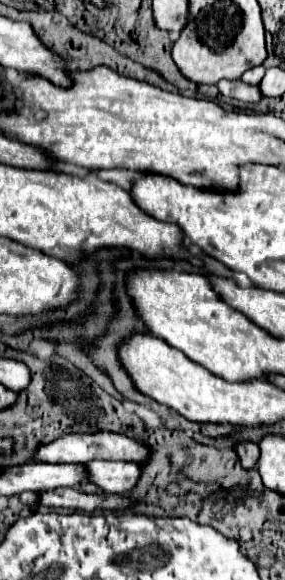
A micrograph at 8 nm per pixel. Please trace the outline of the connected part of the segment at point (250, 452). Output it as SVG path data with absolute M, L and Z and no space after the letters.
M241 441L241 443L235 443L235 451L243 463L245 469L251 469L257 465L257 459L259 459L259 447L251 441Z

